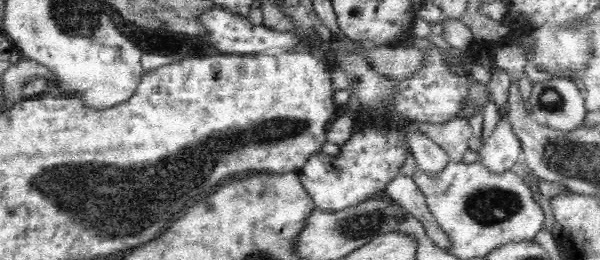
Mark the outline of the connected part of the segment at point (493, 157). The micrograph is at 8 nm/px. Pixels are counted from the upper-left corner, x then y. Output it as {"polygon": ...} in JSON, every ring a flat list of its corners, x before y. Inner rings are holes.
{"polygon":[[500,118,497,126,484,145,477,151,478,160,492,174,512,171,514,164,522,159,519,140,512,130,509,120]]}

